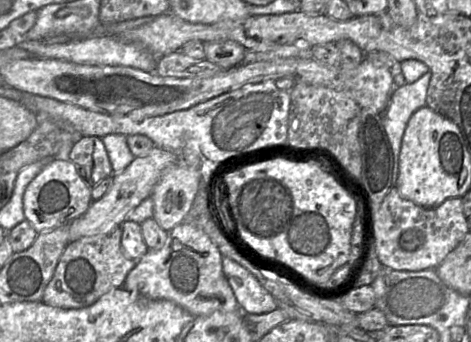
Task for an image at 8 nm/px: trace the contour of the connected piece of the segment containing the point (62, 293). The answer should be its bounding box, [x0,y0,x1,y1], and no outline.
[41,227,136,309]

